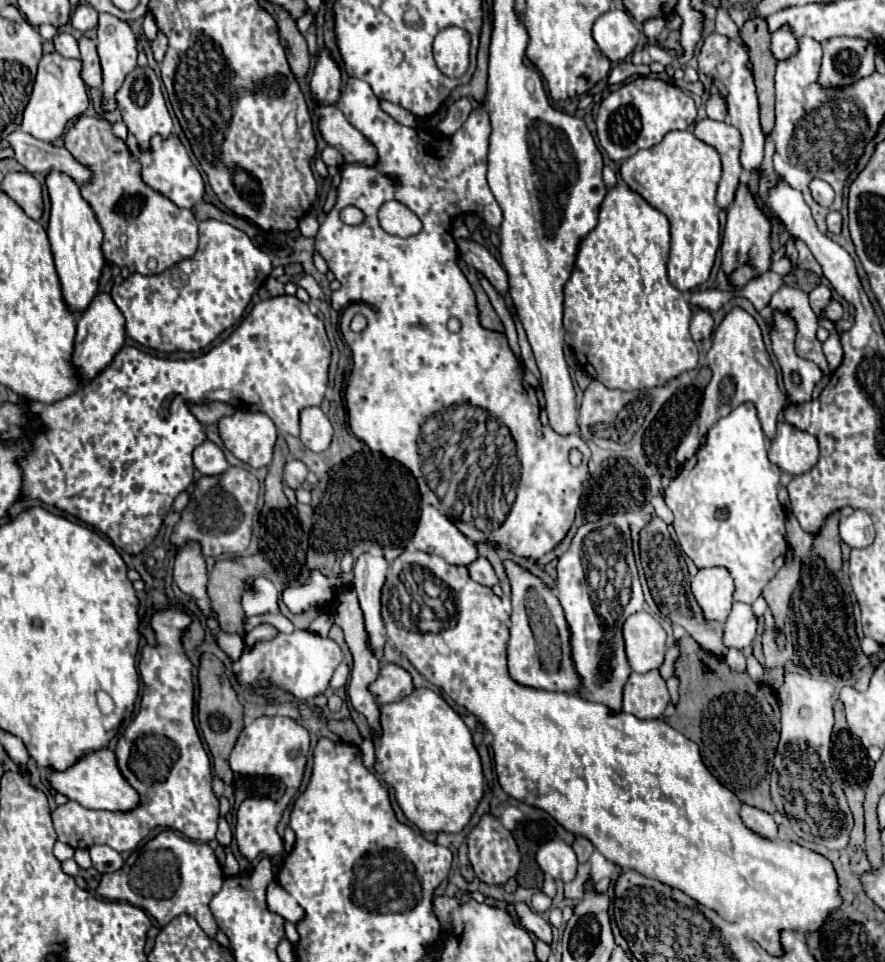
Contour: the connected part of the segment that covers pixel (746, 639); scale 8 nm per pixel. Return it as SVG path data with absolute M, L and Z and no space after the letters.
M733 602L731 614L725 622L725 632L723 632L723 644L727 648L737 648L745 650L751 646L757 630L757 618L751 612L749 604L743 602Z

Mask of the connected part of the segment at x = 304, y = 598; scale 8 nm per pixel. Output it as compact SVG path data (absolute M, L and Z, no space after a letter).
M311 572L311 578L303 586L291 586L283 592L283 602L287 608L295 614L301 614L309 610L315 602L331 602L335 596L335 586L339 584L339 578L331 576L325 578L321 572Z

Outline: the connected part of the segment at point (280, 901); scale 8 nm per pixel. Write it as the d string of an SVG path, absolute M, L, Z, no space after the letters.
M271 882L271 886L267 888L267 906L271 912L283 916L291 924L297 924L305 918L303 908L277 882Z

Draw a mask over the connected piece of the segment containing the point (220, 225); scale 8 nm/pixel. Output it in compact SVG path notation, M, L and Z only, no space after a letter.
M201 220L199 246L191 258L181 260L161 274L131 274L131 278L127 278L121 286L113 286L111 298L121 310L125 318L125 332L133 342L157 352L199 352L207 348L223 330L235 326L241 320L253 294L259 290L259 282L267 278L271 270L271 258L259 250L243 230L219 220Z

